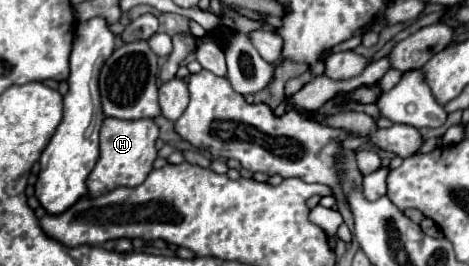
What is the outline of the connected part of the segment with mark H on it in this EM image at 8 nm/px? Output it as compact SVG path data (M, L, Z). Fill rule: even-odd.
M107 117L100 129L101 153L99 161L93 167L91 175L87 177L87 195L99 197L117 187L135 187L145 181L149 171L153 169L153 161L157 159L155 139L159 131L151 119L137 119L137 121L123 121L115 117Z

